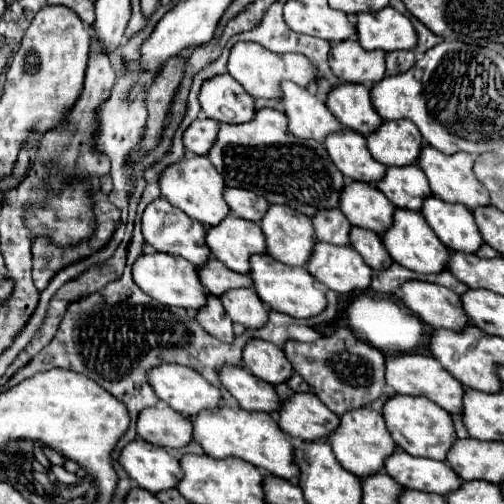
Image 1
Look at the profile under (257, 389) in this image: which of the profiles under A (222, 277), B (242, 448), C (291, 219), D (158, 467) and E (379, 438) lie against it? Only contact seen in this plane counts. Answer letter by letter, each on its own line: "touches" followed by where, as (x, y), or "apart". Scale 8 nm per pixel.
A: apart
B: touches (256, 411)
C: apart
D: apart
E: apart

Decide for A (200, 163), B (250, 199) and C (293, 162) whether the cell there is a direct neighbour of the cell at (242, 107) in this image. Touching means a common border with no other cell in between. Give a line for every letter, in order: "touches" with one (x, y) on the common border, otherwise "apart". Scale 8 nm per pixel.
A: apart
B: apart
C: touches (240, 122)

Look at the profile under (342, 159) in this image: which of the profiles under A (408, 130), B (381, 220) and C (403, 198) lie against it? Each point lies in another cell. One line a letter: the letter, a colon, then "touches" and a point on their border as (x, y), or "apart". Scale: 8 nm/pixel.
A: touches (371, 155)
B: touches (359, 180)
C: touches (380, 177)

